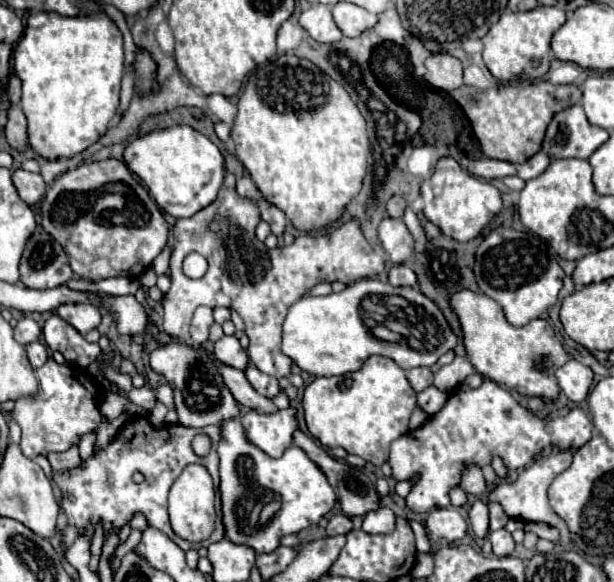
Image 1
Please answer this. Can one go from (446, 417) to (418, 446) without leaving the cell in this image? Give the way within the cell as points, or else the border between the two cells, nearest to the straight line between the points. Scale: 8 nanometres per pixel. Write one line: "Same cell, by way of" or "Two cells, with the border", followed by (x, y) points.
Same cell, by way of (429, 431)

